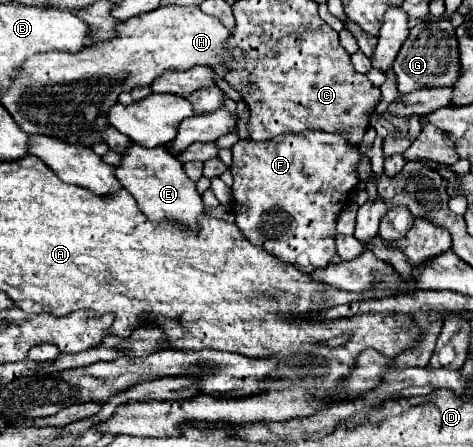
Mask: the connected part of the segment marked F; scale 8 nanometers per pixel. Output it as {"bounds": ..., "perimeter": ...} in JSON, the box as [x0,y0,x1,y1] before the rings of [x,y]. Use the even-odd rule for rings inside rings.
{"bounds":[231,130,363,274],"perimeter":[[[307,130],[303,134],[281,134],[275,136],[267,142],[251,142],[251,140],[237,140],[231,148],[233,152],[233,164],[231,164],[231,174],[233,174],[233,212],[235,212],[235,224],[239,226],[239,230],[243,230],[245,238],[249,238],[249,242],[255,242],[257,246],[263,246],[267,252],[275,254],[279,260],[293,264],[297,270],[303,270],[307,274],[325,268],[327,262],[331,260],[331,256],[335,254],[335,224],[337,224],[337,216],[339,212],[347,206],[347,194],[351,200],[351,192],[355,190],[355,186],[359,184],[357,178],[357,166],[363,158],[363,154],[359,152],[359,146],[349,144],[343,136],[339,134],[329,134],[329,132],[315,132],[315,130]]]}

